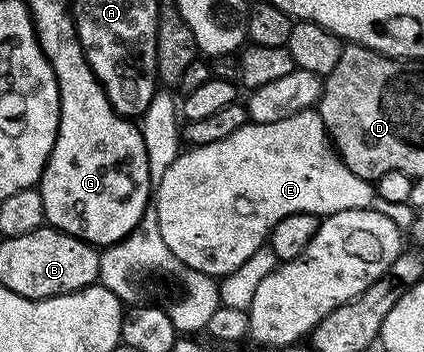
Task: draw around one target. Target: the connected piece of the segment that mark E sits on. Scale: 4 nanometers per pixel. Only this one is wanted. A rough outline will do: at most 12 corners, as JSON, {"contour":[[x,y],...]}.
{"contour":[[314,109],[183,150],[152,195],[185,268],[369,208]]}

